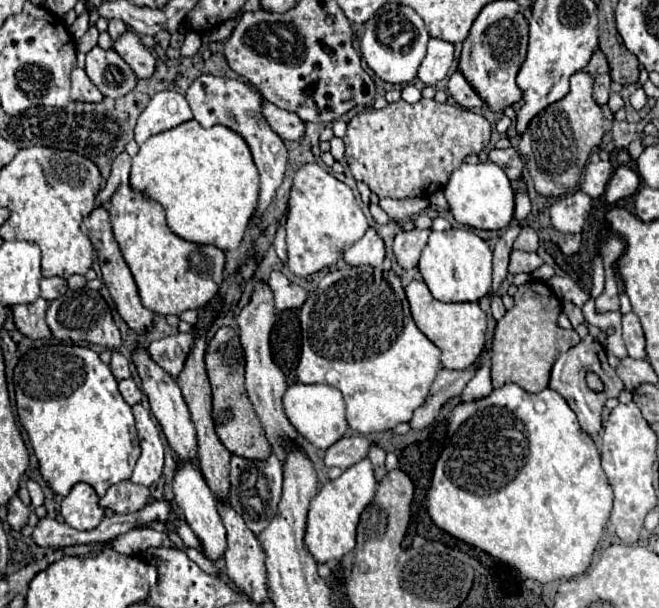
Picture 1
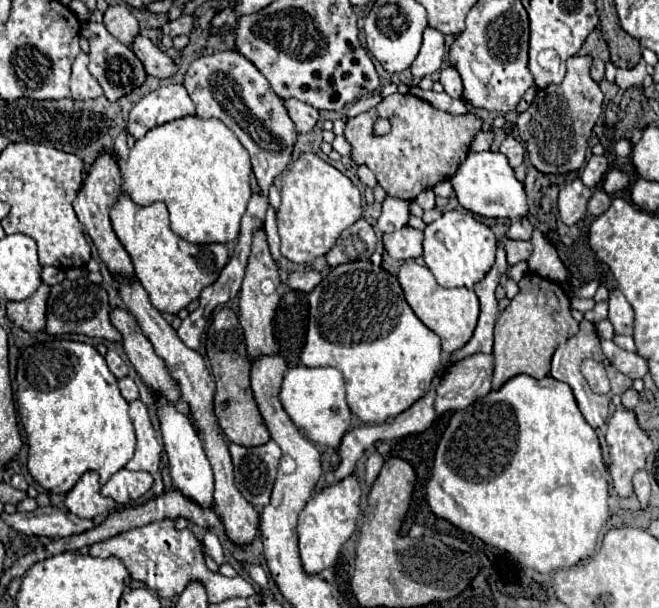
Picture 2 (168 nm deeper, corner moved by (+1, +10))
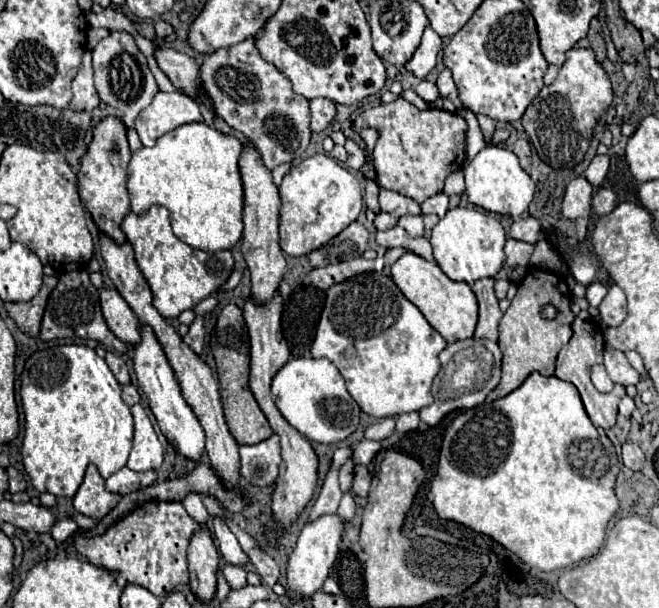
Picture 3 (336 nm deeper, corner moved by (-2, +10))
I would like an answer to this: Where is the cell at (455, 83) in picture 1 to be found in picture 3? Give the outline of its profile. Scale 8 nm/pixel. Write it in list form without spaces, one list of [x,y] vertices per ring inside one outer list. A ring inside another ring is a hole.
[[[445,68],[445,70],[439,74],[439,78],[437,78],[437,88],[439,88],[439,94],[441,94],[443,98],[449,98],[457,108],[463,106],[461,100],[457,98],[457,88],[455,88],[453,74],[451,74],[449,68]]]

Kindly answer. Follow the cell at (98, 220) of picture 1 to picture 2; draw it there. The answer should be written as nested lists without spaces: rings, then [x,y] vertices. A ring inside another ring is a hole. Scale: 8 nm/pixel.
[[[100,152],[100,156],[96,158],[96,164],[92,164],[88,176],[84,178],[84,184],[80,188],[80,192],[76,194],[76,200],[74,200],[74,210],[76,210],[76,216],[78,220],[84,224],[86,232],[90,234],[90,238],[94,240],[96,248],[98,248],[98,254],[100,258],[104,260],[104,264],[108,266],[108,270],[112,274],[120,272],[120,274],[126,274],[126,276],[134,276],[134,268],[132,268],[132,262],[130,262],[130,256],[128,252],[124,250],[124,246],[120,244],[120,240],[116,238],[114,230],[112,230],[112,224],[110,224],[110,208],[116,204],[118,196],[122,194],[120,188],[116,188],[112,194],[106,192],[106,184],[114,180],[116,186],[120,184],[120,166],[118,166],[118,160],[112,152]]]

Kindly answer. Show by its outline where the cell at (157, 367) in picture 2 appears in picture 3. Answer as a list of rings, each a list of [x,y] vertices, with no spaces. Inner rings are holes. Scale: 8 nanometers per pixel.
[[[101,290],[101,308],[107,326],[119,340],[131,346],[141,342],[139,320],[117,290]]]

